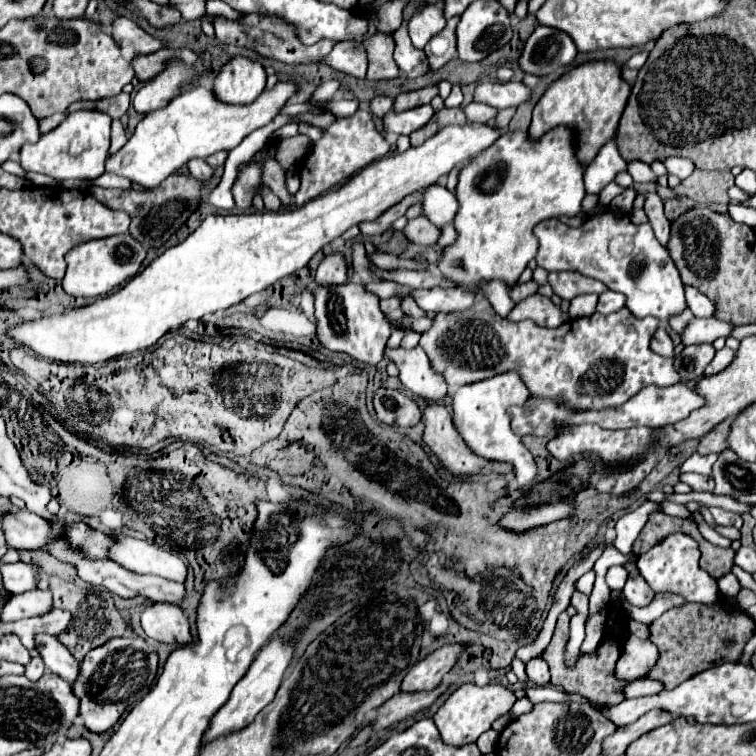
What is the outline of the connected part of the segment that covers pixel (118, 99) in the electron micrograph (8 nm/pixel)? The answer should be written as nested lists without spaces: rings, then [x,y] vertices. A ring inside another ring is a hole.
[[[121,92],[119,96],[113,96],[113,98],[103,98],[103,100],[95,100],[95,102],[77,102],[67,110],[66,114],[75,112],[75,110],[83,110],[83,108],[101,110],[101,112],[109,114],[111,118],[121,118],[129,108],[129,94]]]

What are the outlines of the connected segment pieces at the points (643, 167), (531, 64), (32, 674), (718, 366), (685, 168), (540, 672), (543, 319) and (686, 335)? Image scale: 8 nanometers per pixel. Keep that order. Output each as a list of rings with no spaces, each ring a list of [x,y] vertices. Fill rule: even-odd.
[[[629,162],[627,164],[627,172],[631,174],[631,178],[633,178],[635,184],[641,184],[641,182],[657,182],[657,176],[653,174],[653,170],[651,170],[649,164]]]
[[[539,24],[523,46],[519,68],[525,74],[545,76],[561,66],[569,66],[575,56],[577,48],[573,40],[565,36],[565,32],[557,32],[555,28],[545,28]]]
[[[31,656],[31,662],[29,664],[25,664],[25,676],[29,678],[29,680],[37,680],[37,678],[41,678],[41,674],[45,672],[45,666],[41,664],[41,656]]]
[[[723,348],[723,350],[717,350],[715,358],[713,358],[711,362],[709,362],[709,366],[705,368],[703,376],[711,376],[711,374],[717,374],[717,372],[725,370],[725,368],[727,368],[727,366],[731,364],[733,356],[735,356],[735,352],[733,352],[733,350],[729,350],[729,348]]]
[[[671,156],[671,158],[665,158],[663,164],[667,166],[669,174],[677,176],[679,180],[685,180],[695,170],[695,164],[691,160],[687,160],[687,158],[675,158],[675,156]]]
[[[543,658],[529,660],[529,664],[525,666],[525,672],[533,684],[537,684],[537,686],[549,684],[549,668],[547,668],[547,662]]]
[[[533,294],[533,296],[521,300],[519,304],[515,304],[515,308],[507,314],[507,320],[509,322],[533,320],[537,326],[557,328],[557,326],[565,324],[565,320],[569,320],[569,316],[563,314],[549,298],[545,298],[541,294]]]
[[[693,318],[685,326],[685,330],[681,332],[681,340],[685,346],[701,344],[701,342],[713,342],[719,336],[729,336],[731,330],[733,330],[733,324],[723,324],[715,318],[705,318],[705,320]]]

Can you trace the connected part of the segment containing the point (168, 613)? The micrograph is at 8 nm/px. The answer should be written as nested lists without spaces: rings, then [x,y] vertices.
[[[153,602],[141,614],[143,632],[163,644],[183,646],[191,642],[189,620],[177,604]]]

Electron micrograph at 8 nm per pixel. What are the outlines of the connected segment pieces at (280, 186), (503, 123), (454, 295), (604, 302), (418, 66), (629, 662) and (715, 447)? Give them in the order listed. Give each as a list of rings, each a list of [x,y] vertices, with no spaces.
[[[271,158],[271,160],[263,160],[261,168],[263,168],[265,188],[269,188],[273,194],[277,194],[283,204],[289,204],[291,194],[285,188],[285,172],[281,172],[281,166]]]
[[[509,107],[500,110],[495,118],[495,126],[501,129],[503,129],[504,127],[507,128],[515,112],[516,112],[516,107]]]
[[[431,288],[431,290],[413,290],[411,292],[417,306],[425,312],[453,312],[473,306],[475,296],[457,288]]]
[[[605,290],[603,294],[599,294],[599,302],[597,302],[595,312],[605,316],[605,314],[621,310],[623,306],[625,306],[625,296],[621,296],[617,292],[611,292],[611,290]]]
[[[401,26],[393,38],[397,38],[397,48],[395,48],[395,60],[397,66],[409,76],[409,78],[417,78],[421,74],[427,72],[427,56],[425,52],[417,52],[417,48],[413,48],[409,34],[405,32],[405,26]]]
[[[627,618],[625,630],[629,636],[623,646],[623,654],[617,662],[617,678],[635,680],[649,672],[649,668],[657,662],[657,646],[649,642],[649,629],[646,624]]]
[[[733,418],[723,420],[721,424],[717,424],[711,432],[707,432],[697,446],[699,454],[709,454],[709,452],[723,452],[725,450],[725,434],[729,432],[729,424],[733,422]]]

